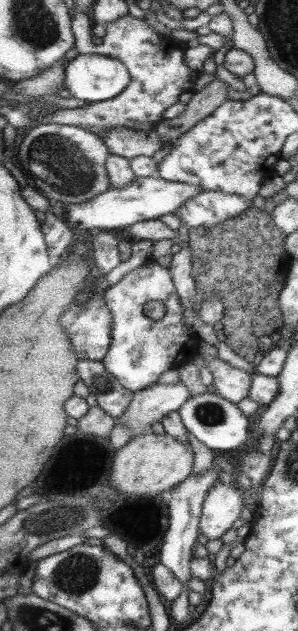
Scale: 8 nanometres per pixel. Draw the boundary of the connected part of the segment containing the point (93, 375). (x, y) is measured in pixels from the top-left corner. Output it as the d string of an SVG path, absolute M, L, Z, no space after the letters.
M77 360L75 371L79 379L87 386L88 393L95 395L97 406L103 409L107 415L116 419L125 411L133 393L119 384L117 379L104 368L102 361Z

